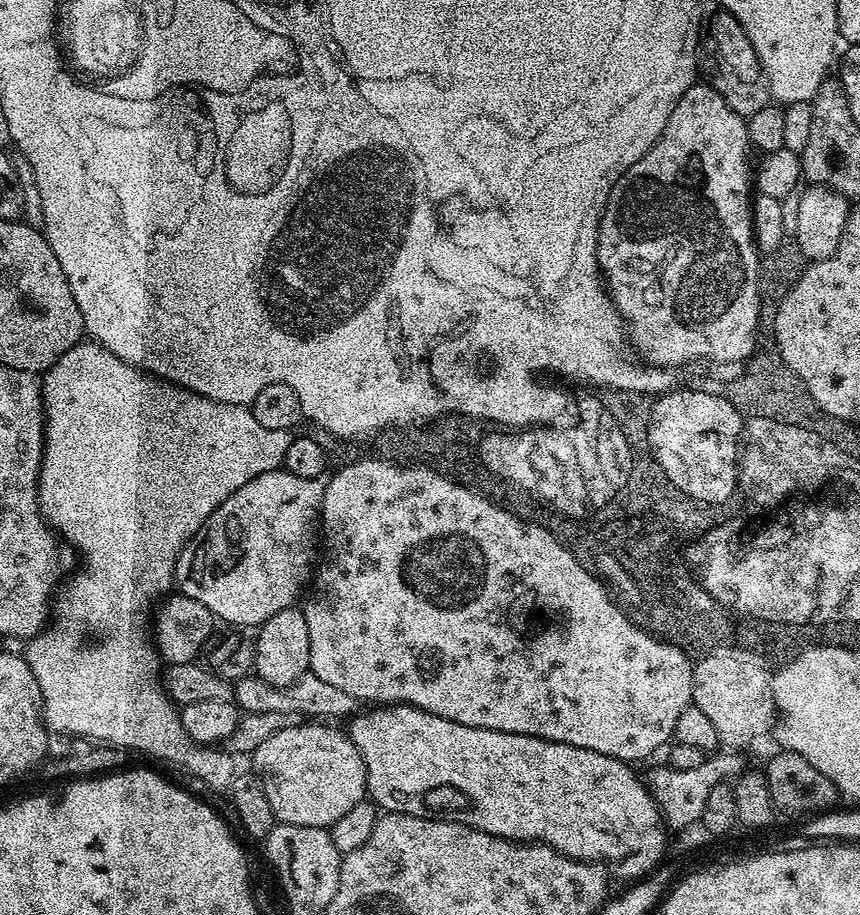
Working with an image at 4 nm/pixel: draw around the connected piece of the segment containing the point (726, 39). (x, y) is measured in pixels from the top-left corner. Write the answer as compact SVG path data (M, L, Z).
M720 8L714 13L709 24L707 21L701 43L701 51L706 54L706 64L708 68L708 83L712 88L718 90L723 96L723 100L730 106L736 114L742 117L750 117L758 113L771 103L771 92L767 80L763 79L763 71L760 67L760 60L757 58L757 52L754 50L750 38L746 38L744 27L733 15L727 12L727 9Z

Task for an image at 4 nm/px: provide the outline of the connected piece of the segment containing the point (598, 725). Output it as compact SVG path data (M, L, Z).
M360 458L352 463L356 464L346 465L324 485L322 555L307 593L308 601L302 604L306 626L310 630L311 675L322 678L322 682L330 682L330 686L338 690L346 690L346 694L358 702L373 700L371 703L376 706L408 704L462 726L537 736L594 750L625 762L644 760L668 739L673 739L682 710L692 704L694 664L691 659L688 661L689 653L645 632L629 619L621 605L606 591L605 585L582 567L547 528L536 522L525 523L495 500L455 484L429 468L401 466L379 458Z

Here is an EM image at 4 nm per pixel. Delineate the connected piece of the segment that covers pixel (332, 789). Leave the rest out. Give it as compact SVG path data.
M301 722L298 726L279 731L272 738L266 738L266 742L251 753L250 760L256 767L255 775L266 790L266 798L270 798L270 806L281 824L328 828L338 822L342 814L347 814L353 806L358 806L360 800L365 799L368 775L362 754L348 735L328 724L331 723Z

